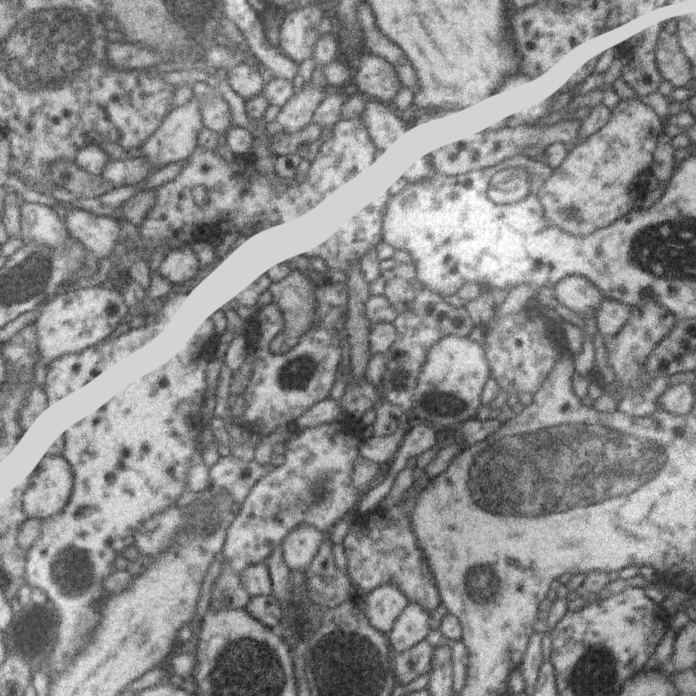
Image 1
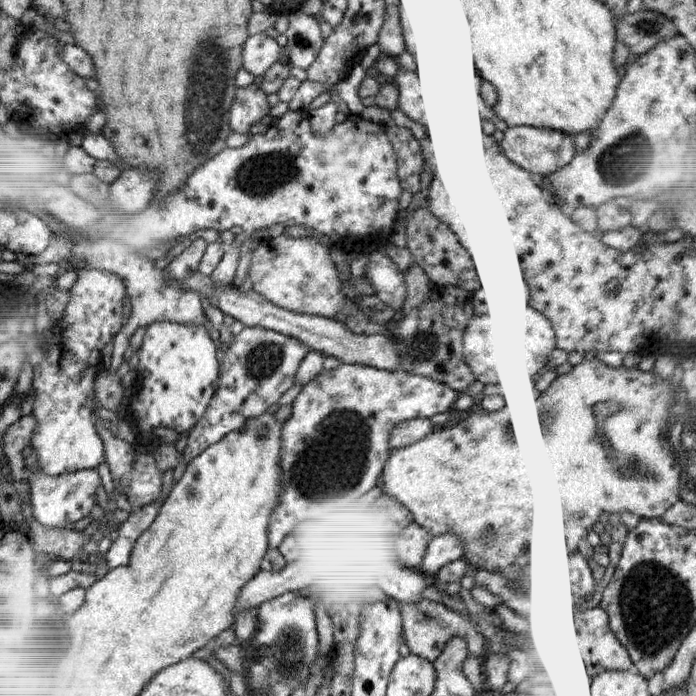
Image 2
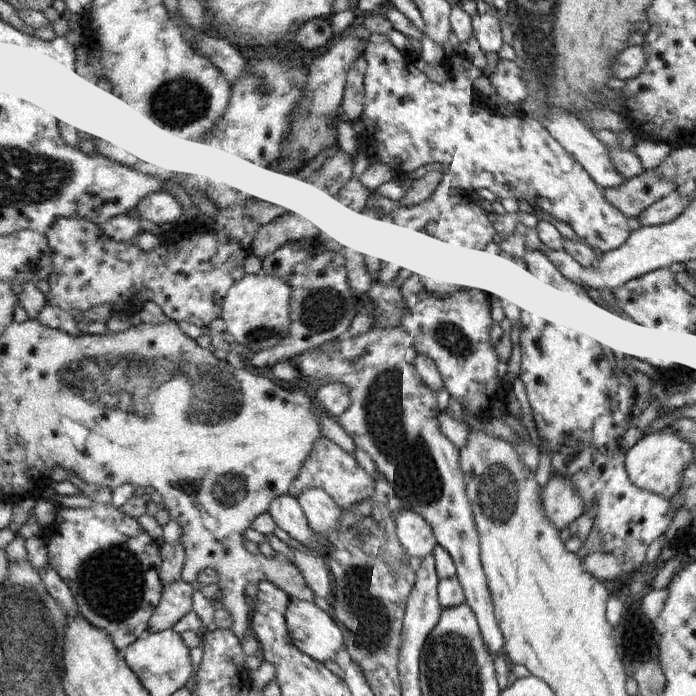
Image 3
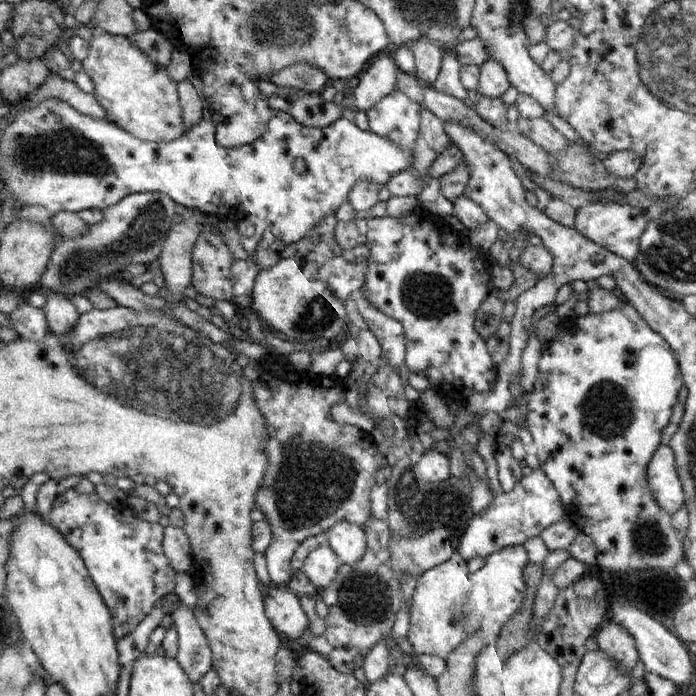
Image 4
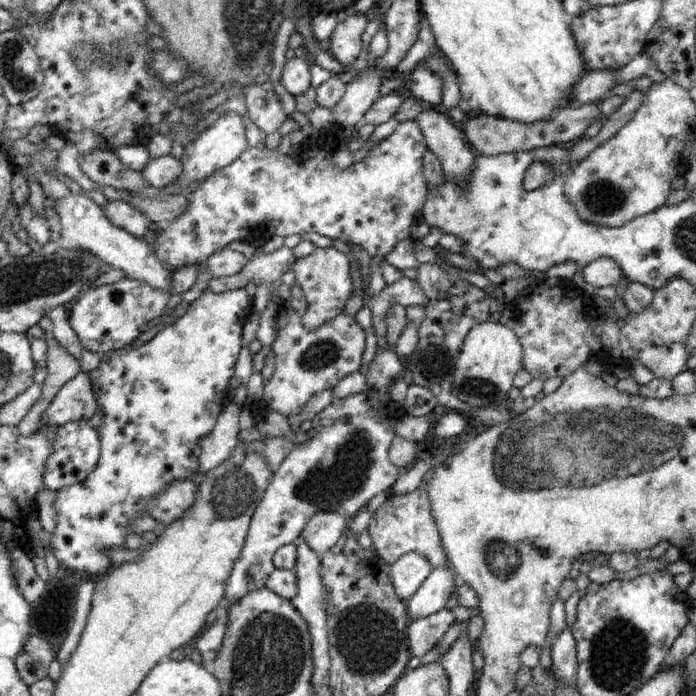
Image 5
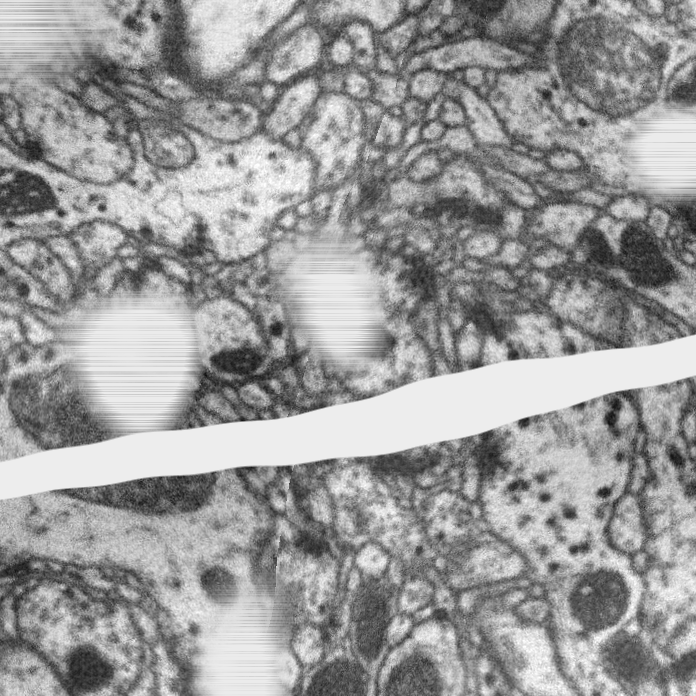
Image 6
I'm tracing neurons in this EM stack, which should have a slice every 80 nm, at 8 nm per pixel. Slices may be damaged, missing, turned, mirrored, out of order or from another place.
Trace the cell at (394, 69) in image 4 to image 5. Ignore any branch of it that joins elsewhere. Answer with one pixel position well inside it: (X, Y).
(441, 137)

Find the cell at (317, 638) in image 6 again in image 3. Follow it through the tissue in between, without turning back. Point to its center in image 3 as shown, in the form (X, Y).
(321, 511)

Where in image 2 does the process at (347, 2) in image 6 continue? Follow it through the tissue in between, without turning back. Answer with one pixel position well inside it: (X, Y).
(304, 37)

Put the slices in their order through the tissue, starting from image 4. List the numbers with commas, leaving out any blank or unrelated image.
4, 6, 1, 5, 3, 2

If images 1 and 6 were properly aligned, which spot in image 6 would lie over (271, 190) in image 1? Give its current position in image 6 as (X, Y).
(392, 183)

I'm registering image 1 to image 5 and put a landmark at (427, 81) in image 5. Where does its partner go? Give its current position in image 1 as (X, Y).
(378, 76)

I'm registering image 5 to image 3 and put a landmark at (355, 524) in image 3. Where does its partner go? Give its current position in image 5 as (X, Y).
(382, 571)

